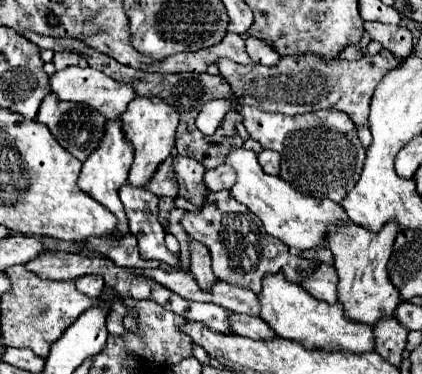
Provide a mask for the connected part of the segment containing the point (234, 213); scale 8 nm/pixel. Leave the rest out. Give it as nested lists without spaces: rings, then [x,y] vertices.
[[[228,191],[210,193],[204,209],[200,213],[188,213],[188,217],[180,221],[180,225],[194,241],[208,247],[212,255],[212,271],[220,281],[252,289],[256,295],[260,293],[262,279],[268,273],[282,273],[290,283],[300,285],[320,265],[320,261],[316,259],[304,259],[300,249],[292,249],[280,239],[264,233],[260,219],[250,213],[248,207],[234,201]]]

